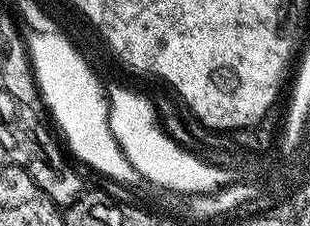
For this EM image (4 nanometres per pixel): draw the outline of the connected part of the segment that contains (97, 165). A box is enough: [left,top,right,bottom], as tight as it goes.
[26,34,134,184]

